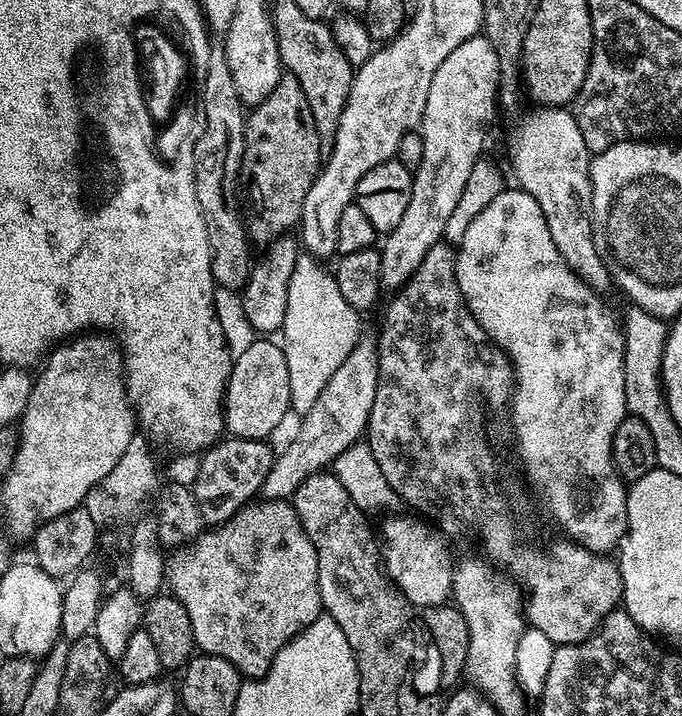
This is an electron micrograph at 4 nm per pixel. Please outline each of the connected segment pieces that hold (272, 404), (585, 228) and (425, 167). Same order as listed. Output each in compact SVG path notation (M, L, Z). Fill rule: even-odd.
M256 338L239 353L235 353L232 369L228 375L228 384L224 388L224 427L229 437L237 440L267 441L268 435L290 416L292 399L290 398L290 366L286 366L286 354L279 343L272 338Z
M536 106L516 124L508 140L515 183L538 202L546 218L546 230L558 246L558 254L584 282L601 294L613 287L612 275L594 244L592 229L592 179L590 153L575 115L564 106Z
M481 34L471 36L462 46L458 46L451 52L438 71L434 73L434 79L430 82L430 95L426 98L426 110L420 119L418 133L422 138L423 153L421 162L414 168L412 178L412 193L410 203L402 213L402 222L394 226L383 237L379 245L382 258L382 282L381 289L395 290L401 288L406 281L422 266L422 258L430 254L430 246L441 243L444 240L446 222L453 212L454 206L458 206L458 198L462 198L462 190L466 187L466 181L470 178L470 170L474 170L477 160L481 159L484 148L484 131L492 124L498 109L498 97L500 95L500 63L498 62L498 50L489 42L487 36Z

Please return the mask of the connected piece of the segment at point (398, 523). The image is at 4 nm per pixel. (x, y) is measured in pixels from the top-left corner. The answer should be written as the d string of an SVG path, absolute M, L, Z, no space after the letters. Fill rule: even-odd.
M416 514L407 515L392 516L380 530L378 528L383 548L382 564L386 575L413 606L425 609L435 604L449 603L454 567L452 552L448 549L449 537L441 532L435 523Z

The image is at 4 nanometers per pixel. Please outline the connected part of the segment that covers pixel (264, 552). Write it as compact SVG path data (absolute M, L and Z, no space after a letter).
M257 499L239 508L225 524L217 524L200 533L191 544L183 550L173 551L166 560L166 588L171 595L186 606L186 614L190 614L190 626L194 626L196 647L203 655L226 658L240 671L241 677L255 678L264 676L268 667L274 662L278 650L287 640L292 640L303 628L310 626L322 614L320 591L318 590L318 554L314 554L314 542L306 538L306 530L302 530L302 522L288 500Z

